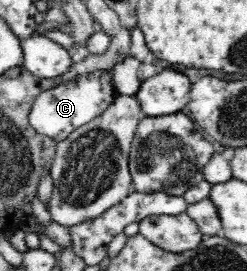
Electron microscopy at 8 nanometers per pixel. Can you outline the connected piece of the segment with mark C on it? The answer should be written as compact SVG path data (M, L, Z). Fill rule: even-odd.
M107 70L82 75L72 82L49 91L43 91L35 98L29 112L28 122L31 127L58 142L67 139L82 125L101 116L107 106L111 105L111 102L117 97L111 84L111 76L109 76Z

